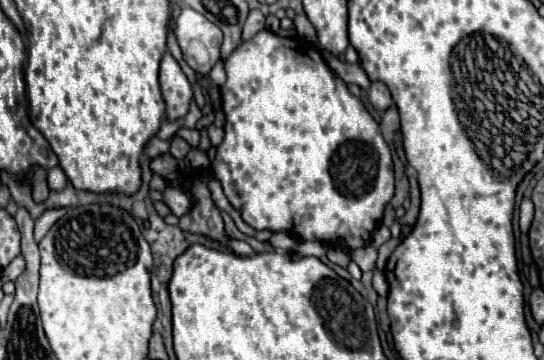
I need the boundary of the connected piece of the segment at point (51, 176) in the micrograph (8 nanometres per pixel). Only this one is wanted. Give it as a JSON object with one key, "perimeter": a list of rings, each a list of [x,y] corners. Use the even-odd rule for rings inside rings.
{"perimeter":[[[55,166],[47,172],[47,184],[51,190],[63,190],[67,186],[67,178],[59,166]]]}

